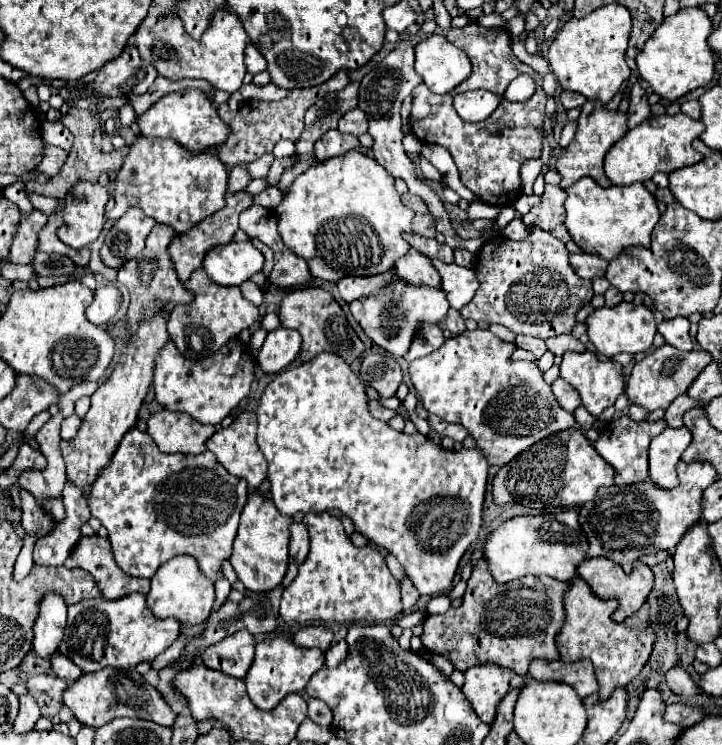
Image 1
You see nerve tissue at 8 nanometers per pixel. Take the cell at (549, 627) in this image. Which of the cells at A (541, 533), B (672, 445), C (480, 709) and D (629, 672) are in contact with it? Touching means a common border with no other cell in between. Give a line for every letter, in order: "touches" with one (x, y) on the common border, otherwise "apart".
A: touches (518, 578)
B: apart
C: touches (498, 665)
D: touches (562, 622)

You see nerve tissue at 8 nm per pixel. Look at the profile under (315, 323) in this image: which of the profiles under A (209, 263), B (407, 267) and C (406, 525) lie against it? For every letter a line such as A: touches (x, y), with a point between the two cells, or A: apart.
A: apart
B: apart
C: touches (332, 353)

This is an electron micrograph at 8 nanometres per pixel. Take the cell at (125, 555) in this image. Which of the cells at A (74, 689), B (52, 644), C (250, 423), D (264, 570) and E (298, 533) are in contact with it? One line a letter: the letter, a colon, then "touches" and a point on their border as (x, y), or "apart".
A: apart
B: apart
C: touches (227, 469)
D: touches (238, 524)
E: apart

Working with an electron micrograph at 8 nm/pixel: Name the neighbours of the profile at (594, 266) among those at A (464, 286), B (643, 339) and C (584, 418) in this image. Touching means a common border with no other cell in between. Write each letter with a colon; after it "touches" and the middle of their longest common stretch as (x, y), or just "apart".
A: apart
B: apart
C: apart

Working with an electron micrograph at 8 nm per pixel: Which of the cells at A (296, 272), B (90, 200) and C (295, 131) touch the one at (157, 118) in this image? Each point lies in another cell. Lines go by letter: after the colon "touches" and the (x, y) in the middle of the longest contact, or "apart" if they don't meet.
A: apart
B: apart
C: touches (228, 127)

